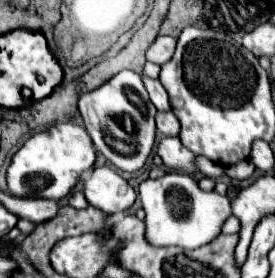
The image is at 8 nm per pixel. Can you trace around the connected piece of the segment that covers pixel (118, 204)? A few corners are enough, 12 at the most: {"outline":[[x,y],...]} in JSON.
{"outline":[[93,168],[85,198],[105,214],[133,206],[133,188],[113,168]]}

